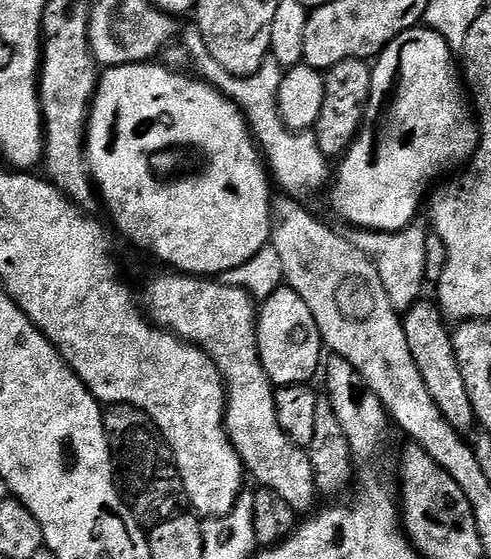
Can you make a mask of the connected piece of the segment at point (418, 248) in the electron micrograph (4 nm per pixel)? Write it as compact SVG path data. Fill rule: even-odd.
M417 221L400 231L365 231L356 229L351 232L352 244L376 264L382 277L382 285L386 285L386 293L395 305L397 312L409 311L415 303L419 303L425 294L426 280L426 237L430 234L427 222Z

